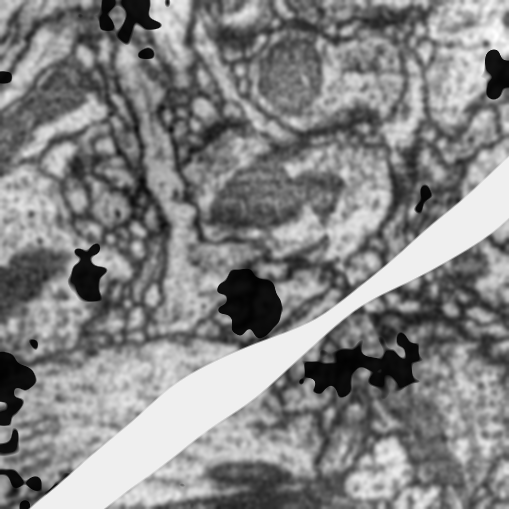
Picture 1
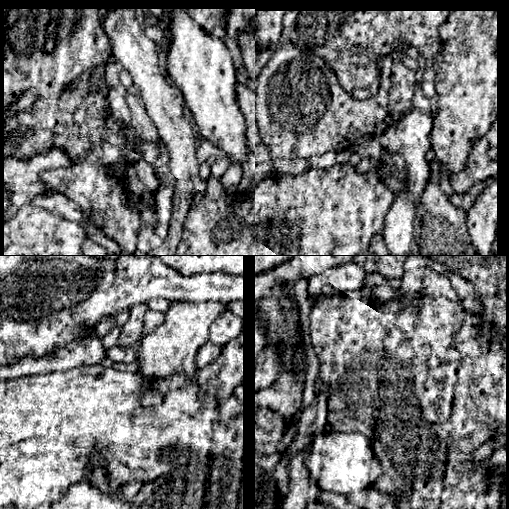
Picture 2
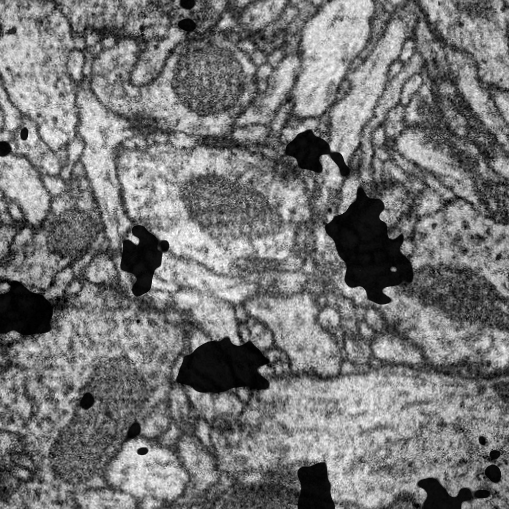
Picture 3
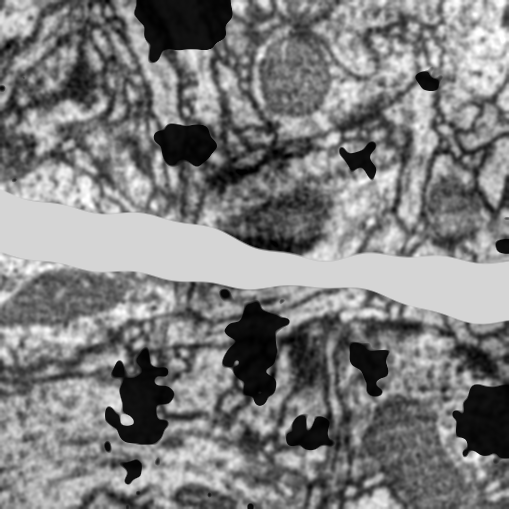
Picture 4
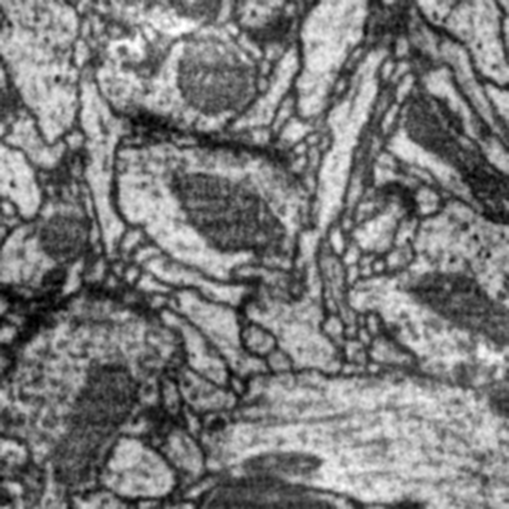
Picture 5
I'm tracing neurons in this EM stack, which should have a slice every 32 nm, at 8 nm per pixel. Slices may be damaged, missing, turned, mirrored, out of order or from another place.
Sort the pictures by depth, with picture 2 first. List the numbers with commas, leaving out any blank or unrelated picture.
2, 4, 3, 5, 1

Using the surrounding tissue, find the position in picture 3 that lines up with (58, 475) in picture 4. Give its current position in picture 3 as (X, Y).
(445, 471)

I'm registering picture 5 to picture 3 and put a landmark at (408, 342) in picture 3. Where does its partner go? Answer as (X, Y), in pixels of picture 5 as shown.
(406, 350)

